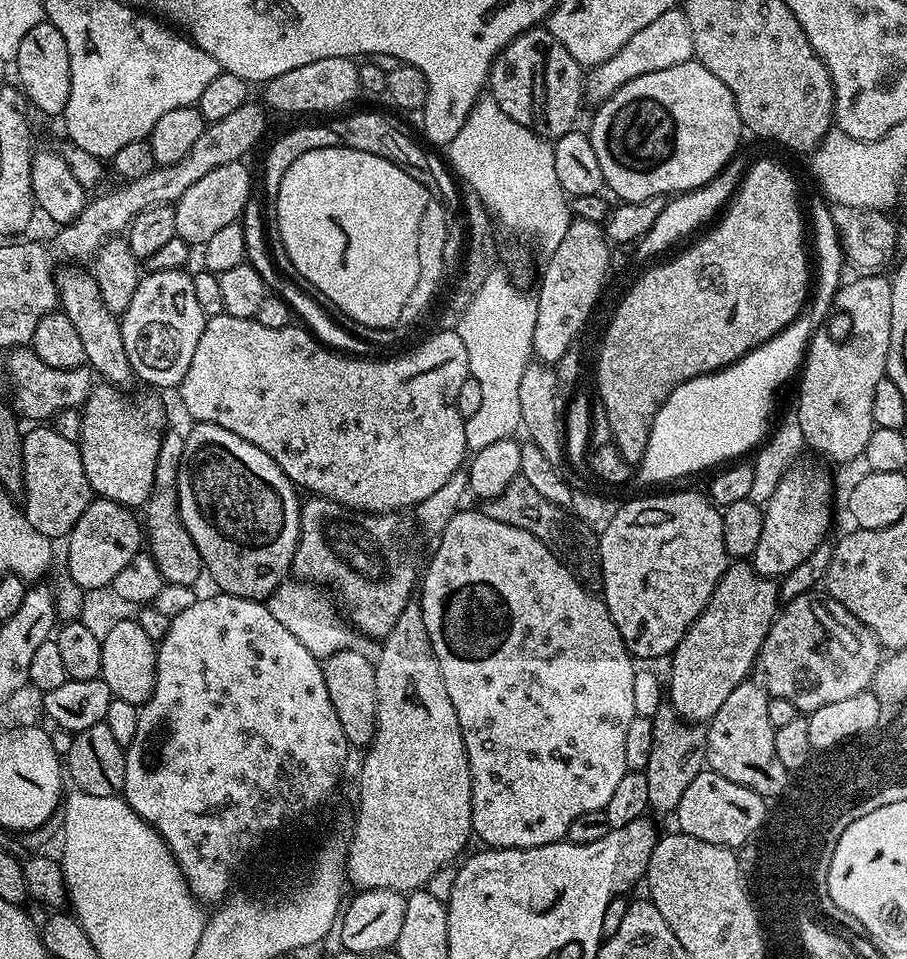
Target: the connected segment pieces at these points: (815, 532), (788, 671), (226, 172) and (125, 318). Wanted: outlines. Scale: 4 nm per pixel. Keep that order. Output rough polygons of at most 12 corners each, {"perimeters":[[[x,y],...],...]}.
{"perimeters":[[[804,464],[763,505],[750,563],[783,578],[825,543],[832,480]],[[823,591],[787,601],[754,672],[807,714],[869,691],[875,632]],[[235,160],[174,207],[176,235],[202,246],[245,215],[252,176]],[[184,268],[119,317],[133,377],[179,389],[206,317]]]}

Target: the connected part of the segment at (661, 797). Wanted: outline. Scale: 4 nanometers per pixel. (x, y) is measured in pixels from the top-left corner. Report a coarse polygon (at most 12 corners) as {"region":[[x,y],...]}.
{"region":[[670,706],[651,717],[648,807],[675,813],[705,771],[708,730]]}

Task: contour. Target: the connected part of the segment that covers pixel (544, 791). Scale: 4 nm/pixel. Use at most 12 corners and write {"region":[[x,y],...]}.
{"region":[[482,510],[418,599],[488,848],[559,844],[626,766],[603,599]]}

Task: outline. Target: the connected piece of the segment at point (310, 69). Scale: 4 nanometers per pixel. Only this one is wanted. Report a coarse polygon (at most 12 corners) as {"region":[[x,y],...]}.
{"region":[[318,58],[263,85],[276,112],[336,112],[361,95],[357,61]]}

